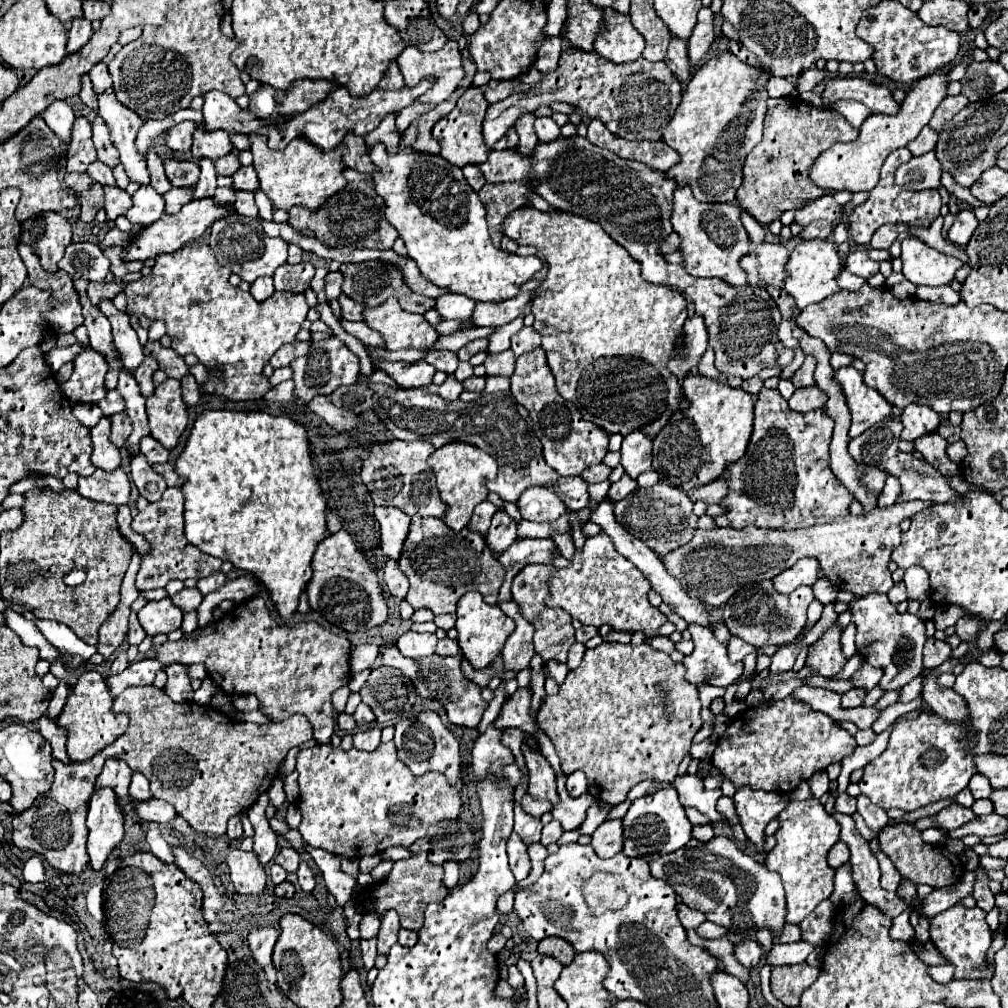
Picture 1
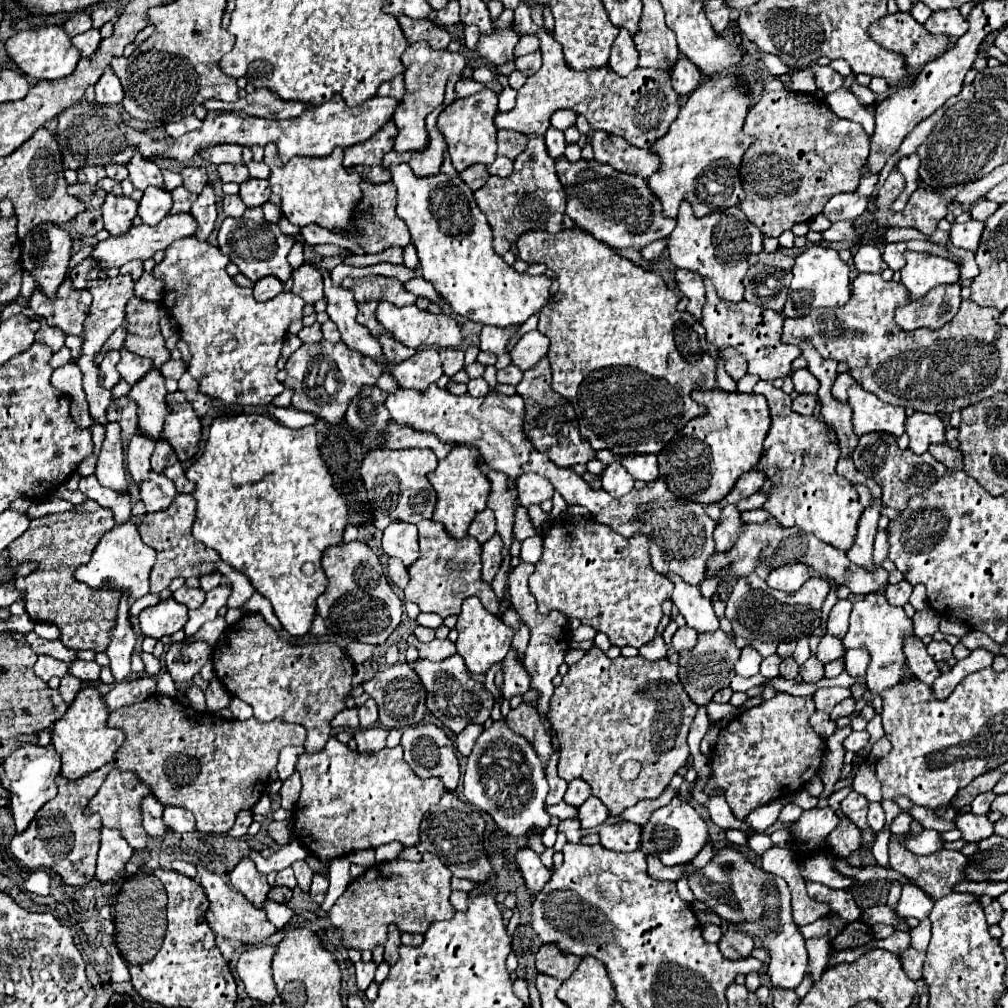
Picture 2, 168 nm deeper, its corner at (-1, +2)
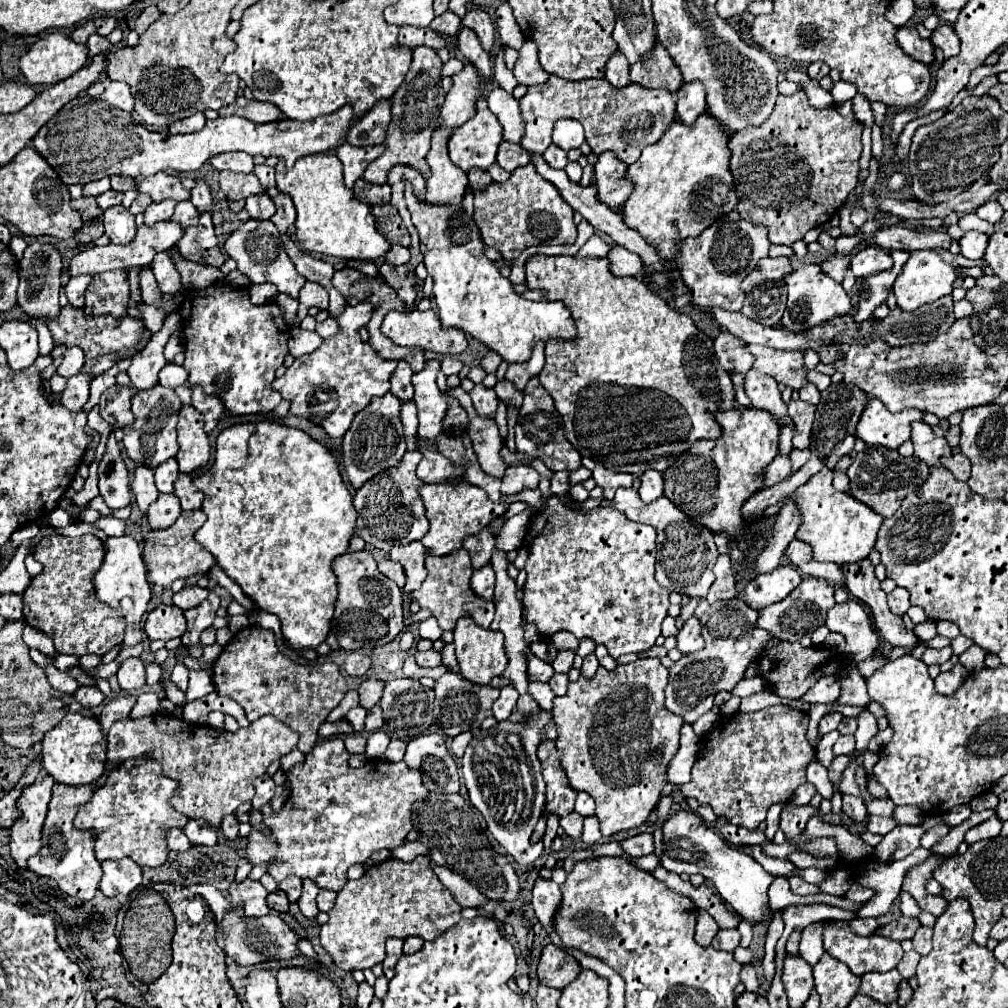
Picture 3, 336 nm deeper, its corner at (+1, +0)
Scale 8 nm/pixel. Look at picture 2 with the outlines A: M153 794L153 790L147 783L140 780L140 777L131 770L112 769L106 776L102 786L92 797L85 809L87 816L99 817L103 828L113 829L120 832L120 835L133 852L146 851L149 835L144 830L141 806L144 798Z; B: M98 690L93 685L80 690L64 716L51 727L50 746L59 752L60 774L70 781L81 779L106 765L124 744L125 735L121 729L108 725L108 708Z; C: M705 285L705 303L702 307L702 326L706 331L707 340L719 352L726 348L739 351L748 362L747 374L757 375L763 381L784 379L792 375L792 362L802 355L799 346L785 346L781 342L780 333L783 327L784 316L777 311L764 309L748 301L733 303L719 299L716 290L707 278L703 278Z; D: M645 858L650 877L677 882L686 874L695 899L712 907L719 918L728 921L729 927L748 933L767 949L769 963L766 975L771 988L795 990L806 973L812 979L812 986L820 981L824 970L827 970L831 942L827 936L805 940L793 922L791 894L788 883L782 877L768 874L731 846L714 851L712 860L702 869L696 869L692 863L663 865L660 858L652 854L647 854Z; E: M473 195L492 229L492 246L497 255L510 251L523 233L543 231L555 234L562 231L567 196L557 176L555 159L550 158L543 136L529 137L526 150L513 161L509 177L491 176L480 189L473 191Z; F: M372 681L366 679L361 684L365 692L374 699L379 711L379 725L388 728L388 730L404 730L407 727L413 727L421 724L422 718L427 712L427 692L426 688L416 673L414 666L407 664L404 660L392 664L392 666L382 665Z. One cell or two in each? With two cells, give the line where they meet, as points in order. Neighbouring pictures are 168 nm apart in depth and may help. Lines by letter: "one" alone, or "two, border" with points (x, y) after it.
A: one
B: one
C: one
D: two, border (805, 940), (808, 954), (806, 972)
E: one
F: one

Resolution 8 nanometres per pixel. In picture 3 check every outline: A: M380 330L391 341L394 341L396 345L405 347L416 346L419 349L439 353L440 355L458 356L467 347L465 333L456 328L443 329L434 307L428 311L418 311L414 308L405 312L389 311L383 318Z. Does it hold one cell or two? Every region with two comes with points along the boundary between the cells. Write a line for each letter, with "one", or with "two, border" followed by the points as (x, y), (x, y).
A: one

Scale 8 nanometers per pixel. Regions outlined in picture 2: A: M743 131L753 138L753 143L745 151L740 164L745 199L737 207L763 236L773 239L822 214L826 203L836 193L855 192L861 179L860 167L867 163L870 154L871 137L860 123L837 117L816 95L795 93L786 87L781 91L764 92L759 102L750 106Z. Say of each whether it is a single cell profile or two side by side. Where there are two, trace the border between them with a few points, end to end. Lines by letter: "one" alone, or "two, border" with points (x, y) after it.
A: one

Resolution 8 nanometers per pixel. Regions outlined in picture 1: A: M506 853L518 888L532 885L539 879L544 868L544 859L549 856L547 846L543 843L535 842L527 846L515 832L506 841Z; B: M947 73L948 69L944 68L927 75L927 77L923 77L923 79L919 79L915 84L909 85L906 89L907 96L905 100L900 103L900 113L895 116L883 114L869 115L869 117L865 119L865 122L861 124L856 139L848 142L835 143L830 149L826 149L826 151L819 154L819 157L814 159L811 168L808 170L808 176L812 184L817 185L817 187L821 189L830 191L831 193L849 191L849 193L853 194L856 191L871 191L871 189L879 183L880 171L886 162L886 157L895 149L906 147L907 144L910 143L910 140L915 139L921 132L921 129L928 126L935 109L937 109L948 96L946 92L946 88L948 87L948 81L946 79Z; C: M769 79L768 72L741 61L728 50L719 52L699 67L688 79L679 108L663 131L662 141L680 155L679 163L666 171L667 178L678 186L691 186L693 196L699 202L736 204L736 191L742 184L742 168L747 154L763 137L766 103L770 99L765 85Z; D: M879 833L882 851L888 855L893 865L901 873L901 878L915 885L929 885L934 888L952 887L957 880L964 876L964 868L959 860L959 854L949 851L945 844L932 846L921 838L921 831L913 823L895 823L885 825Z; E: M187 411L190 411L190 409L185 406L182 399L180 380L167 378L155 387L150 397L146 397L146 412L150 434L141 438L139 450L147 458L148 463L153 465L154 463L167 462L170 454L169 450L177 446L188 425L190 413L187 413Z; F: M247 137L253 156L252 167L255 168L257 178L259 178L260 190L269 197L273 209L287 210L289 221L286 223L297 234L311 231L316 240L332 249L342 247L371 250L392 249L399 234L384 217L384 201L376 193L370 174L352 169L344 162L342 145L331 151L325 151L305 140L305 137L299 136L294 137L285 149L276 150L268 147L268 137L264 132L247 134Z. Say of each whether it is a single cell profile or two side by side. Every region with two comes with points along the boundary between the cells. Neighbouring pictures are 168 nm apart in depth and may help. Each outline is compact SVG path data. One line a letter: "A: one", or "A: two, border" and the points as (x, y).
A: two, border (528, 846), (526, 851), (530, 862), (530, 870), (518, 882)
B: one
C: one
D: one
E: two, border (149, 434), (159, 442), (168, 450)
F: two, border (347, 165), (341, 171), (345, 186), (316, 209), (295, 204), (287, 210)

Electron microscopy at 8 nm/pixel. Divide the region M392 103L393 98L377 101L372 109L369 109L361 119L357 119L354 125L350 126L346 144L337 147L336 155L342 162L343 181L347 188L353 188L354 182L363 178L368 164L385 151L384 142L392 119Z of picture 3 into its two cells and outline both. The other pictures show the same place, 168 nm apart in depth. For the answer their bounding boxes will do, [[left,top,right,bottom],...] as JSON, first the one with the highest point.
[[347,99,392,147],[336,143,385,188]]

